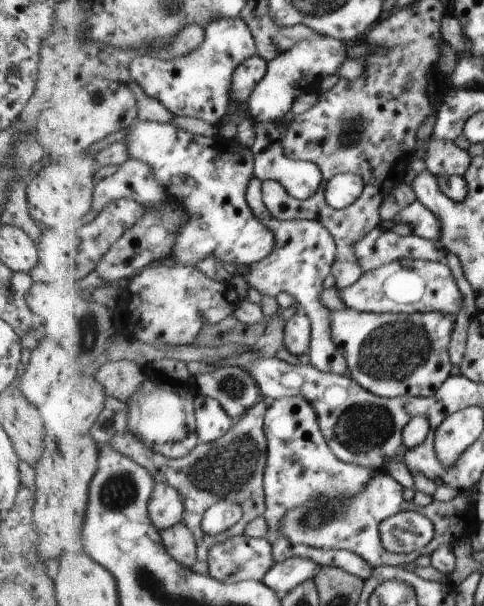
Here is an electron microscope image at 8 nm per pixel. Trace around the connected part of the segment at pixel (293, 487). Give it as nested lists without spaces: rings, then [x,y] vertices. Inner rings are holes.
[[[291,396],[290,398],[279,398],[269,405],[266,413],[266,434],[269,443],[269,455],[267,460],[266,473],[264,475],[264,488],[266,489],[266,519],[269,521],[270,535],[269,540],[274,547],[274,560],[277,562],[285,561],[293,556],[301,556],[315,560],[319,566],[335,566],[353,575],[359,576],[364,580],[373,575],[374,567],[367,563],[363,556],[349,550],[326,550],[325,548],[314,548],[306,545],[294,545],[287,539],[282,531],[282,519],[287,512],[293,508],[308,504],[310,501],[320,504],[319,496],[327,496],[328,501],[345,501],[347,497],[358,494],[366,488],[368,481],[379,472],[384,470],[373,470],[365,466],[345,463],[334,454],[327,443],[326,436],[323,435],[320,427],[318,412],[307,399],[301,396]]]

